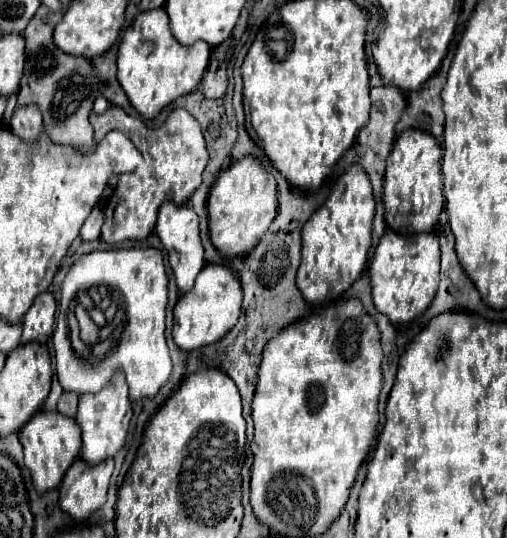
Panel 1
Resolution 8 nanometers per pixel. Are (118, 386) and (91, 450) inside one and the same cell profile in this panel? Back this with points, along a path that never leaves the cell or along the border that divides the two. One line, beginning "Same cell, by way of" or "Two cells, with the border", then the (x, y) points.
Same cell, by way of (98, 432)

